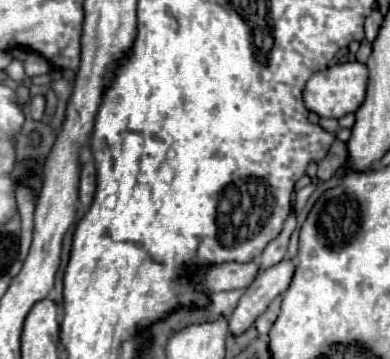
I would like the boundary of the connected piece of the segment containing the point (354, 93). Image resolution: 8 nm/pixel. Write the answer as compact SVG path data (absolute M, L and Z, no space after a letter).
M345 62L345 64L337 64L331 66L323 72L317 72L309 78L305 90L303 90L303 98L305 98L305 106L313 112L317 112L319 116L325 118L341 118L345 114L355 112L363 100L365 100L365 90L367 90L367 66L359 64L359 62Z

